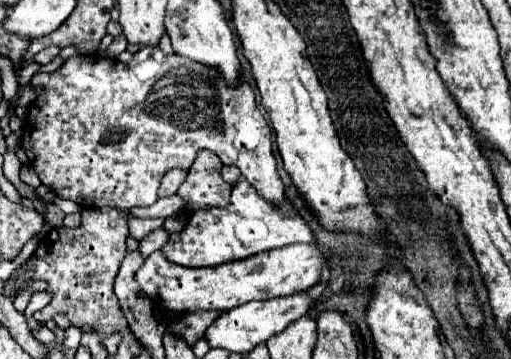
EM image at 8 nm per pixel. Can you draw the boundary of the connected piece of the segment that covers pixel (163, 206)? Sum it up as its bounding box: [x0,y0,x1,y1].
[131,194,187,218]

